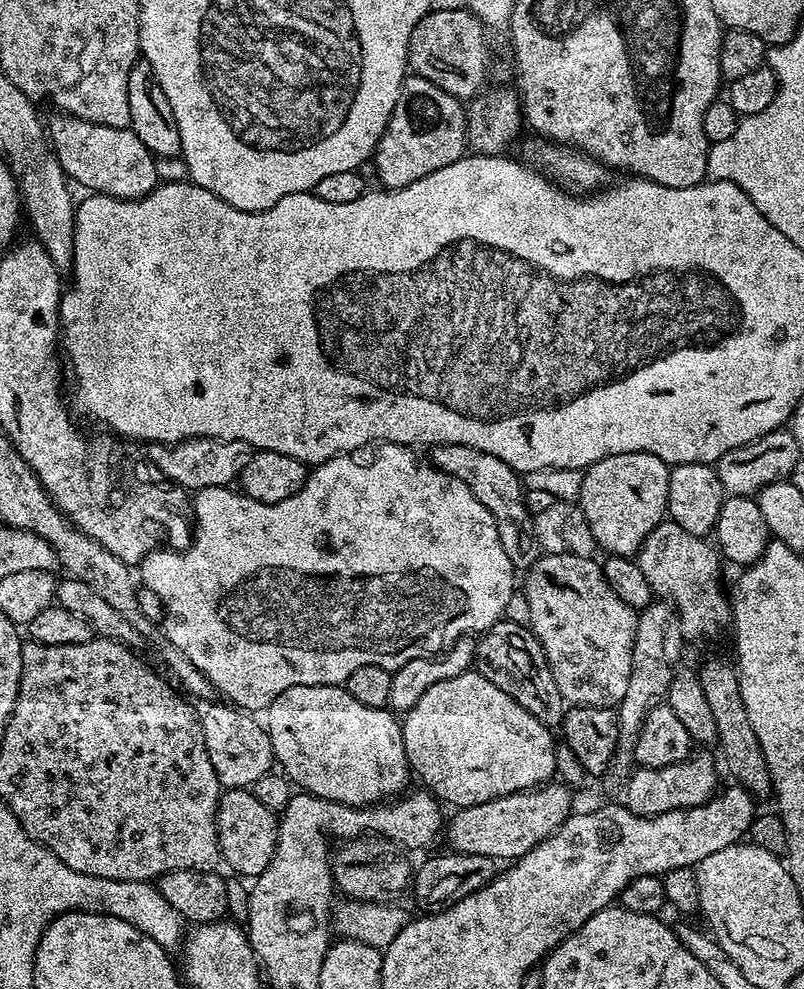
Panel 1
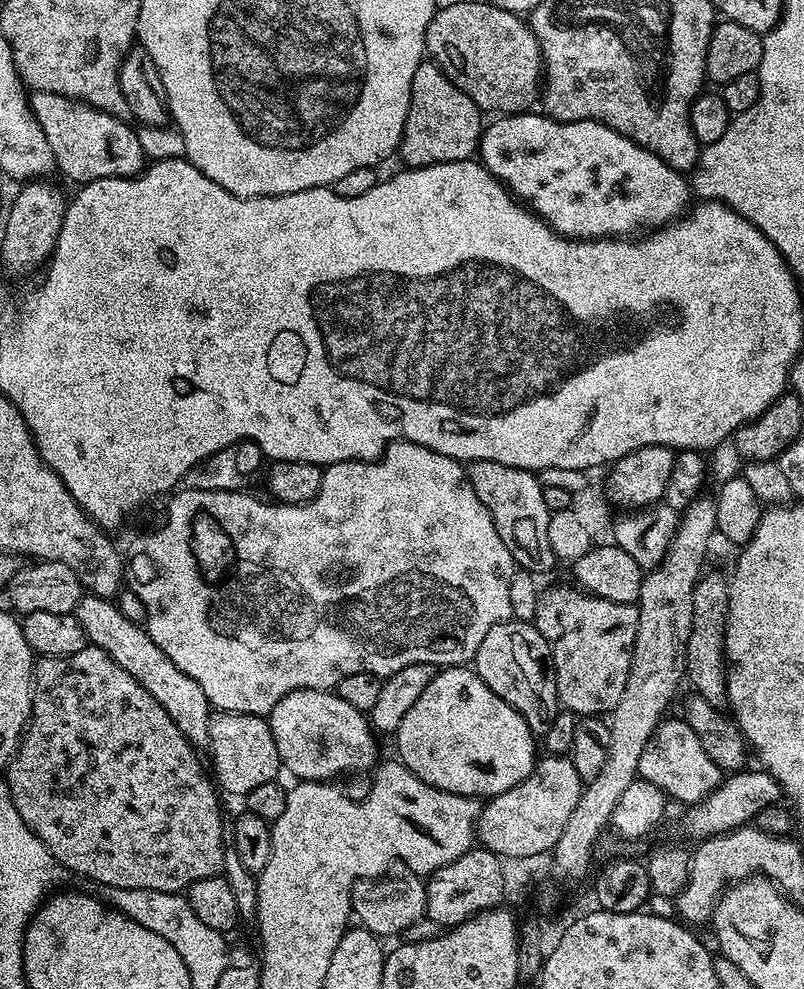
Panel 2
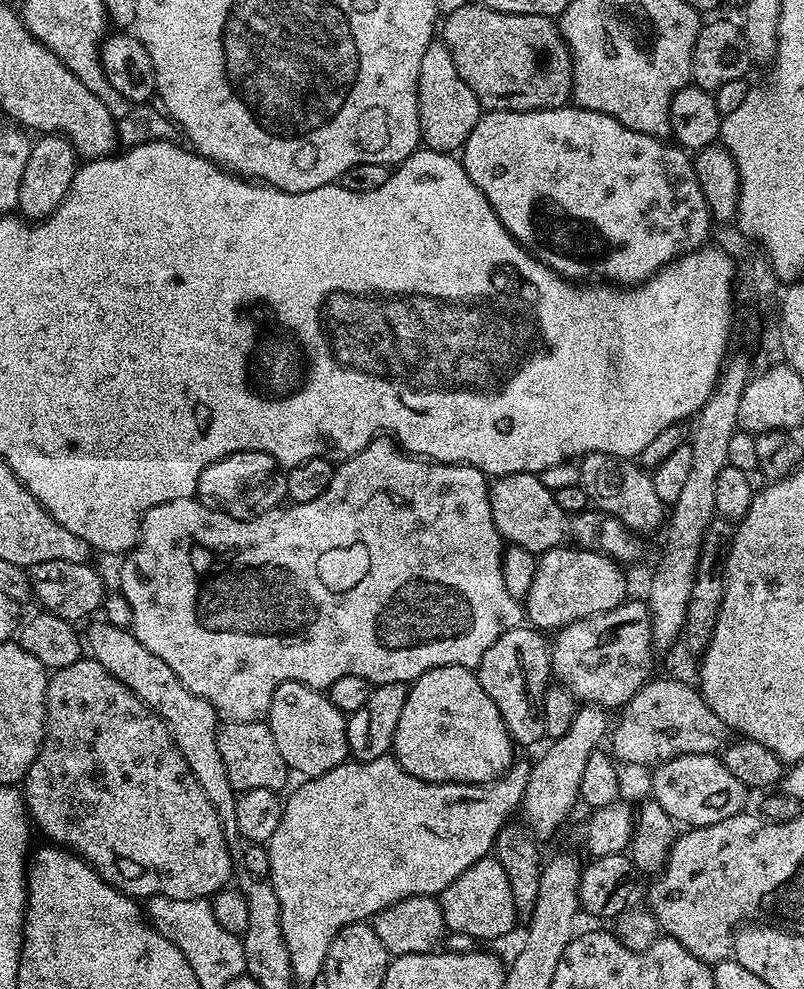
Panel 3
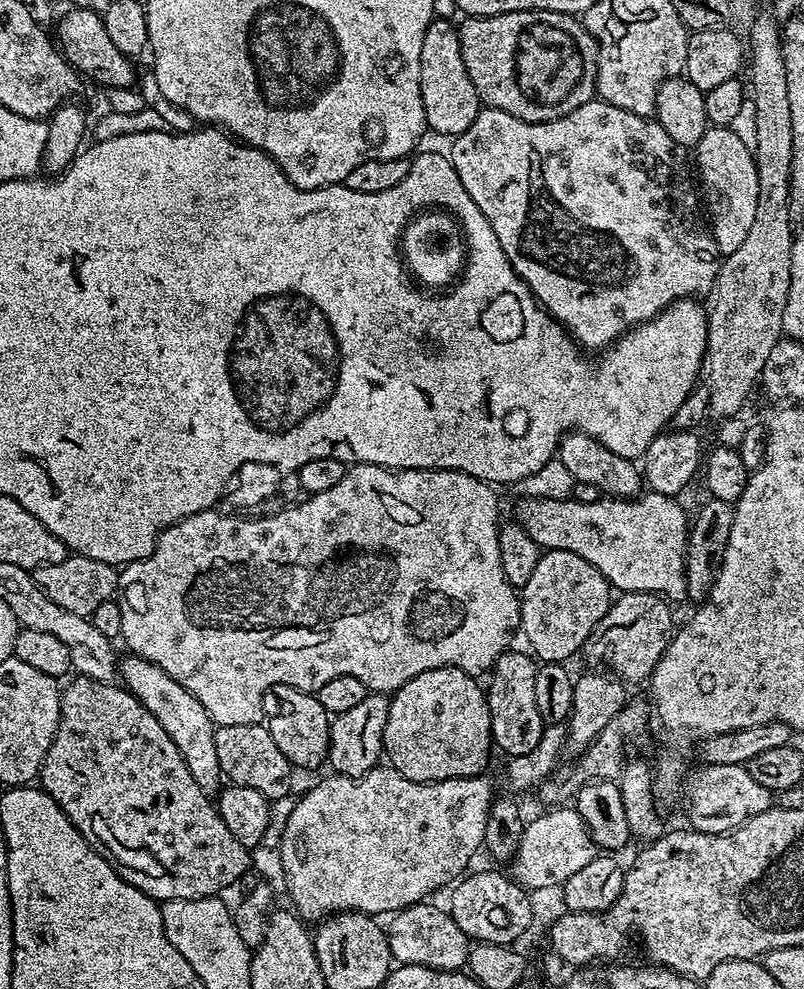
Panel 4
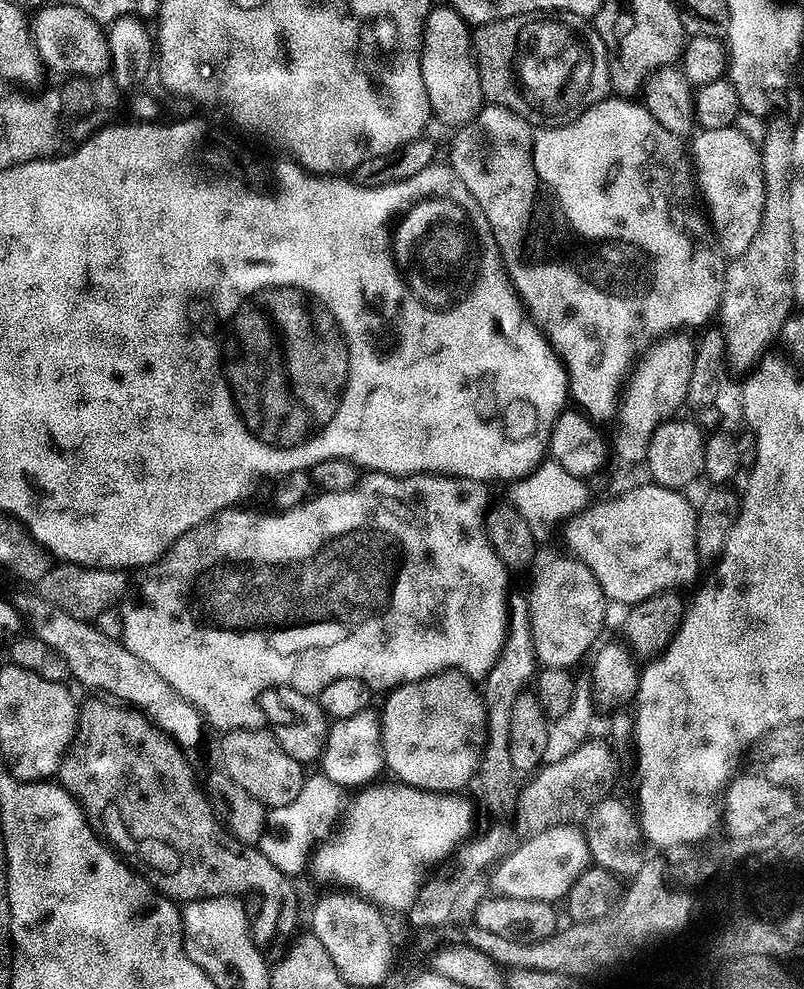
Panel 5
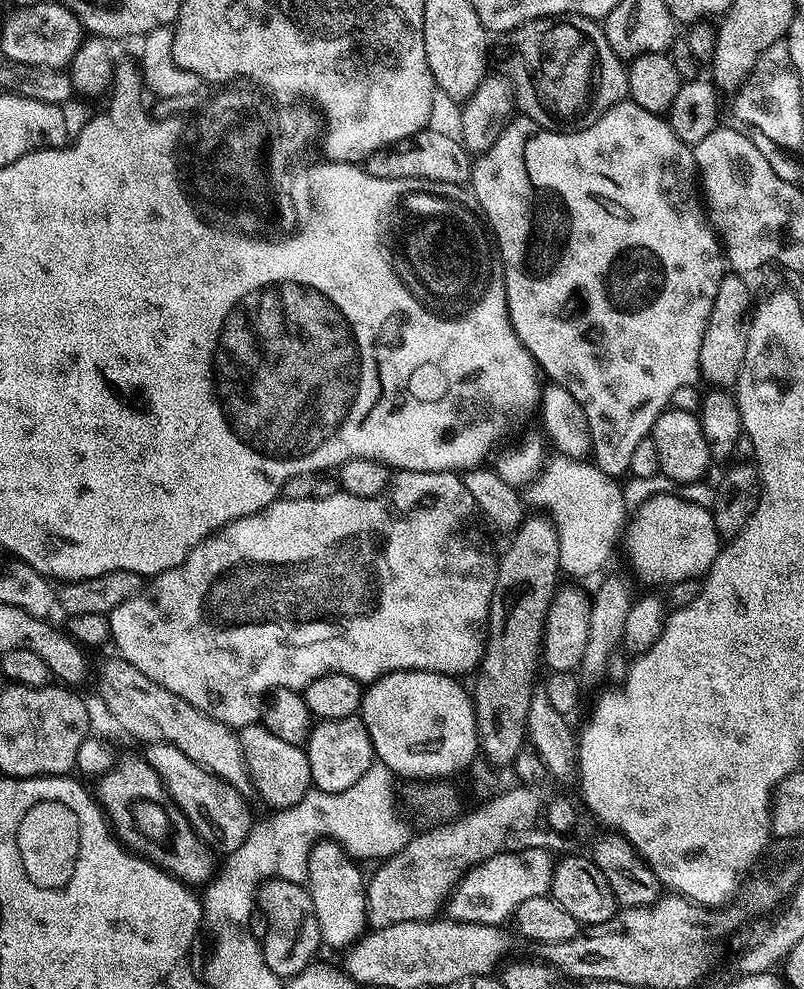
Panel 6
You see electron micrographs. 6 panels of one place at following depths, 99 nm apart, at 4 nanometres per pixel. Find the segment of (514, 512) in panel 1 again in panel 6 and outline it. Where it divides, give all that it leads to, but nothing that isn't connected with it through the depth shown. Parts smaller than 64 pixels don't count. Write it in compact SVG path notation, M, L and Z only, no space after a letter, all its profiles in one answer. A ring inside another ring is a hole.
M652 496L649 500L644 500L636 508L636 513L631 513L630 519L627 521L626 527L622 532L622 542L624 538L624 552L628 555L628 564L632 567L632 572L644 584L664 584L663 586L671 586L682 582L683 580L695 580L703 577L708 569L712 567L712 563L716 560L722 547L722 537L714 526L714 518L711 511L707 507L704 508L700 504L695 504L692 500L683 500L680 496Z

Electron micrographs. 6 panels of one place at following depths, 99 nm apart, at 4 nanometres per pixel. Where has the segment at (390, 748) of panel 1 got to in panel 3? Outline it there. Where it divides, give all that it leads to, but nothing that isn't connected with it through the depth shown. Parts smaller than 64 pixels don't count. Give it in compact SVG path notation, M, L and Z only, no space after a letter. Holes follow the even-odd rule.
M293 680L282 682L272 695L266 723L270 734L274 734L278 754L282 754L293 773L301 772L301 777L321 776L349 759L345 713L340 712L323 691L307 688Z

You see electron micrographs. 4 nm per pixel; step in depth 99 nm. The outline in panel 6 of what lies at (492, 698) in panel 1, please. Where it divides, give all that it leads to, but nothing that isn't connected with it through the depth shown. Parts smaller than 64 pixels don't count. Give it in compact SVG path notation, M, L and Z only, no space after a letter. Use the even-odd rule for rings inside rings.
M388 672L384 676L378 677L378 679L371 681L364 688L364 697L360 703L359 717L364 721L366 730L370 734L370 742L372 743L372 750L375 759L379 763L385 764L386 767L397 777L409 776L412 780L436 780L432 782L440 782L445 778L452 778L455 772L460 772L469 767L477 759L478 749L480 746L480 735L476 729L476 708L472 705L472 697L469 689L463 688L460 685L461 681L455 676L448 676L445 672Z

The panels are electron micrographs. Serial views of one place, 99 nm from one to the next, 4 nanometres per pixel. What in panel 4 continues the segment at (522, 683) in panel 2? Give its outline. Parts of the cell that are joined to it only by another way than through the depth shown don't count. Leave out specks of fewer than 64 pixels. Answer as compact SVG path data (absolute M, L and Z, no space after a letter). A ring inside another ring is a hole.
M527 651L524 652L503 652L490 670L492 681L486 684L488 709L492 719L492 742L508 758L530 754L530 750L538 746L546 727L542 714L538 714L538 701L534 695L534 678L538 664Z

